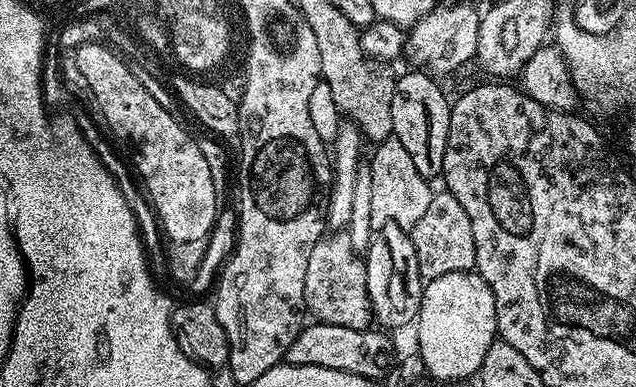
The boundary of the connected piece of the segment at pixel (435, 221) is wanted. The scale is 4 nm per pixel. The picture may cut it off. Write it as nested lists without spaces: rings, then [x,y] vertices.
[[[440,189],[433,194],[426,213],[418,217],[410,234],[414,241],[414,253],[418,253],[421,280],[468,273],[475,268],[474,229],[470,229],[470,217],[466,217],[466,209],[462,209],[458,197],[454,197],[448,190]]]

